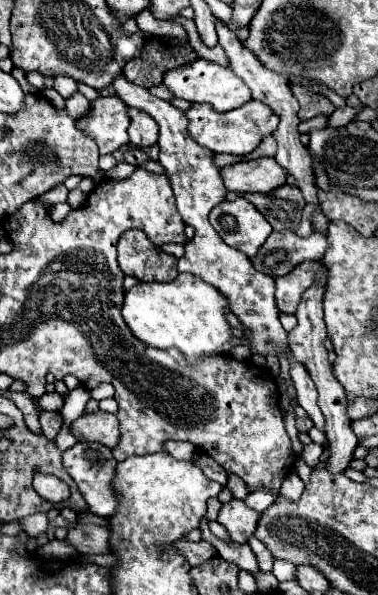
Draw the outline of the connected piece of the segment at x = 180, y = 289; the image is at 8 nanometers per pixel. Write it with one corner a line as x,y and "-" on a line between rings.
178,274
172,282
140,282
126,290
122,318
142,344
162,350
176,346
188,362
194,364
200,356
222,354
224,342
232,338
230,324
226,322
228,310
228,302
218,294
218,290
214,290
214,286
202,282
202,278
194,274

